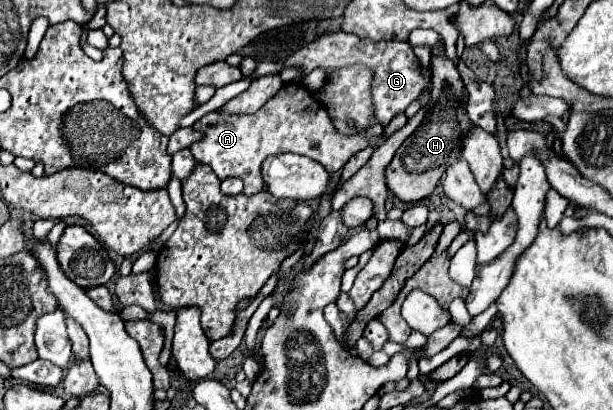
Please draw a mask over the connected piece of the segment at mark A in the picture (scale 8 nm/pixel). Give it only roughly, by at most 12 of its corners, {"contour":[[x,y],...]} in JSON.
{"contour":[[286,83],[256,115],[192,125],[198,163],[266,191],[262,163],[300,153],[330,173],[368,145]]}

